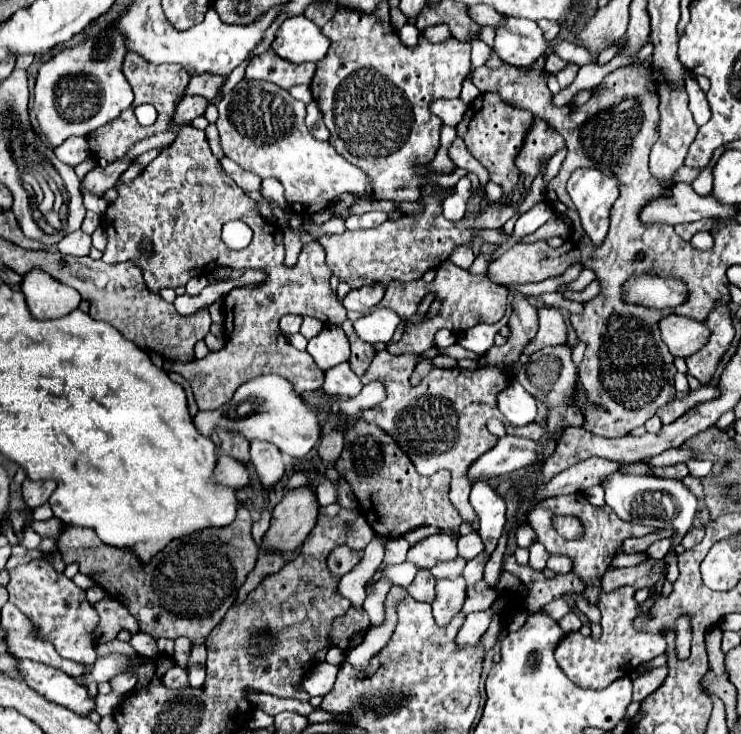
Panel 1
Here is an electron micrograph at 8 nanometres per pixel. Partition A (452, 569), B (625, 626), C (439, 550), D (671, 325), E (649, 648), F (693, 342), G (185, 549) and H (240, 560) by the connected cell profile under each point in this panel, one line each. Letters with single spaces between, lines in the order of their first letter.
A
B E
C
D F
G H

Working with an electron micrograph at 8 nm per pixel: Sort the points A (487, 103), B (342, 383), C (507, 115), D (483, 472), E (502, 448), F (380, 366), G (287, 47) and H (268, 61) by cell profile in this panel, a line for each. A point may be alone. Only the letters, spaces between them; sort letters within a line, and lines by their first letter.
A C
B
D E
F
G
H

